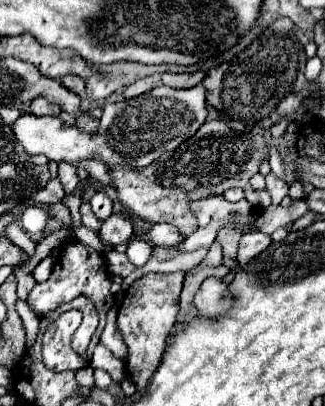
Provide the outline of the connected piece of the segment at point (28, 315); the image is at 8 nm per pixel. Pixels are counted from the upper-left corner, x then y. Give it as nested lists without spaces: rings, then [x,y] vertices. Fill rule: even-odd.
[[[25,300],[17,302],[17,312],[23,320],[23,328],[25,328],[25,334],[27,334],[27,346],[31,346],[31,342],[35,342],[37,332],[39,332],[39,318],[35,318],[35,314],[29,310]]]

